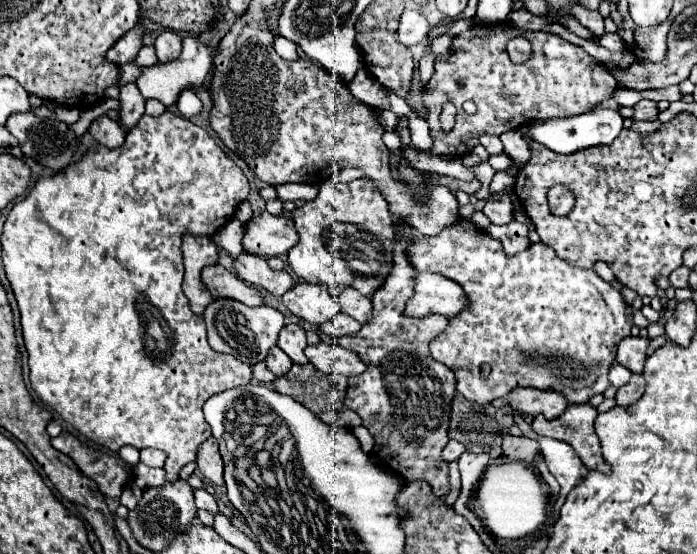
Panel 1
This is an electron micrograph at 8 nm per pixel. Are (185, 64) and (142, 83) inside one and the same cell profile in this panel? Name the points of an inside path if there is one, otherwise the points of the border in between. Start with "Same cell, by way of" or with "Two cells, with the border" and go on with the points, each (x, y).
Same cell, by way of (164, 80)

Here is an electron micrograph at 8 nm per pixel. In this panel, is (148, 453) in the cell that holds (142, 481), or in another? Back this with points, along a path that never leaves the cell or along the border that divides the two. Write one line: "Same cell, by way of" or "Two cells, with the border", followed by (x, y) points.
Two cells, with the border (140, 461), (148, 467), (160, 469), (164, 468)

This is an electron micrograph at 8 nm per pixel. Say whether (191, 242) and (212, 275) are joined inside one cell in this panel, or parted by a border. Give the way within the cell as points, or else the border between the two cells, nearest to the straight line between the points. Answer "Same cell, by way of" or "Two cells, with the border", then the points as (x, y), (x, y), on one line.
Two cells, with the border (212, 300), (211, 295), (208, 295), (208, 291), (206, 291), (204, 287), (201, 286), (201, 276), (203, 268), (218, 264)

